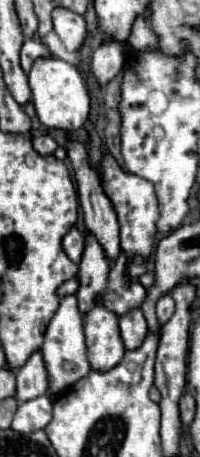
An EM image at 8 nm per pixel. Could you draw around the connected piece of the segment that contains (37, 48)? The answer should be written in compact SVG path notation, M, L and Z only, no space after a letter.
M28 39L28 41L22 45L22 53L20 53L24 73L30 71L32 63L34 63L36 59L40 59L40 57L46 59L46 57L52 57L52 55L54 55L54 53L52 53L44 43L38 43L36 39Z

